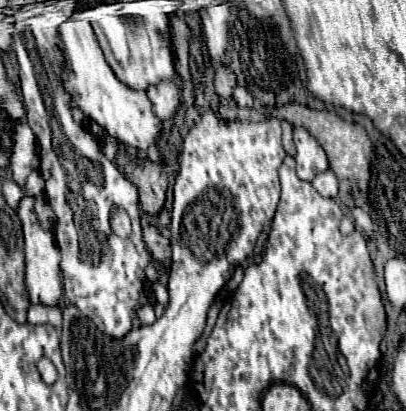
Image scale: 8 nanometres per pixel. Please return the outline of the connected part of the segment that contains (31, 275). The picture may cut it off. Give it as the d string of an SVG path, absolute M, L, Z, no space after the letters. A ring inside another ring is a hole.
M25 194L19 200L19 208L17 208L19 220L23 224L23 236L25 236L25 282L27 282L29 298L33 304L53 306L59 302L59 296L61 296L61 270L59 270L61 254L59 254L53 234L43 230L43 226L39 224L33 206L35 206L35 198Z

